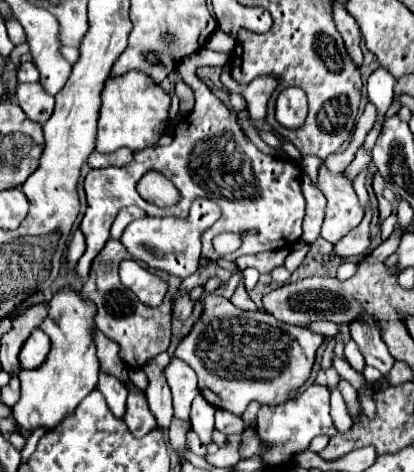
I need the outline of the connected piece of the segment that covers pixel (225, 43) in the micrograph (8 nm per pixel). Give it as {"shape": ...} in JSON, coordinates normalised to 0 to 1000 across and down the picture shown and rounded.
{"shape":[[[519,61],[519,70],[510,74],[510,83],[500,87],[500,100],[514,104],[514,108],[529,108],[529,112],[543,112],[553,117],[568,100],[568,83],[558,83],[548,70],[539,70],[534,61]]]}

